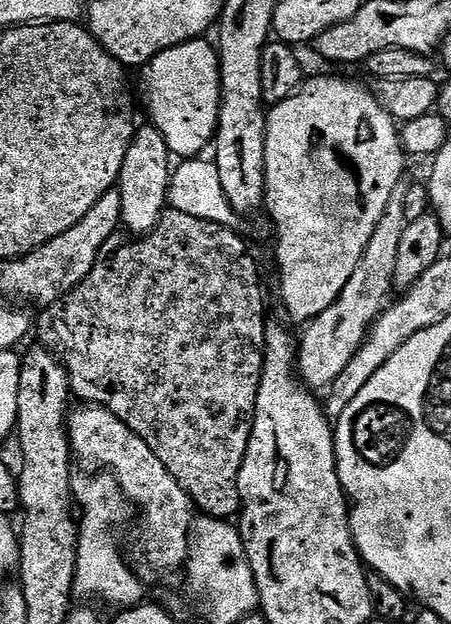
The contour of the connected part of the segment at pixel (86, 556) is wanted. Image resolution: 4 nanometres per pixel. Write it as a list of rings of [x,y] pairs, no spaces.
[[[98,473],[98,478],[89,478],[85,483],[78,485],[75,490],[75,498],[79,503],[79,537],[77,539],[77,575],[73,585],[74,595],[85,598],[102,598],[110,602],[116,608],[128,608],[136,606],[147,593],[146,587],[137,578],[132,570],[127,568],[125,556],[120,545],[116,546],[117,538],[113,535],[113,525],[121,518],[121,509],[127,506],[127,499],[121,492],[116,478],[108,473]]]

